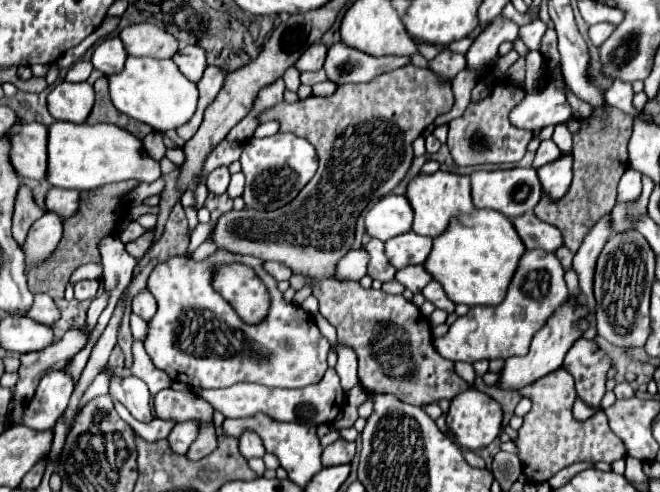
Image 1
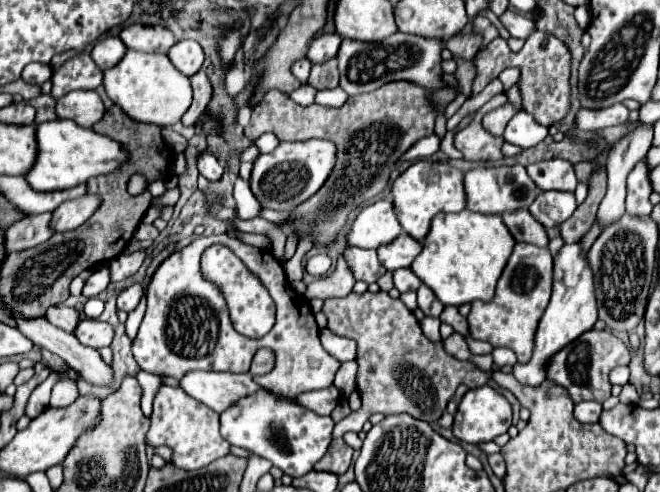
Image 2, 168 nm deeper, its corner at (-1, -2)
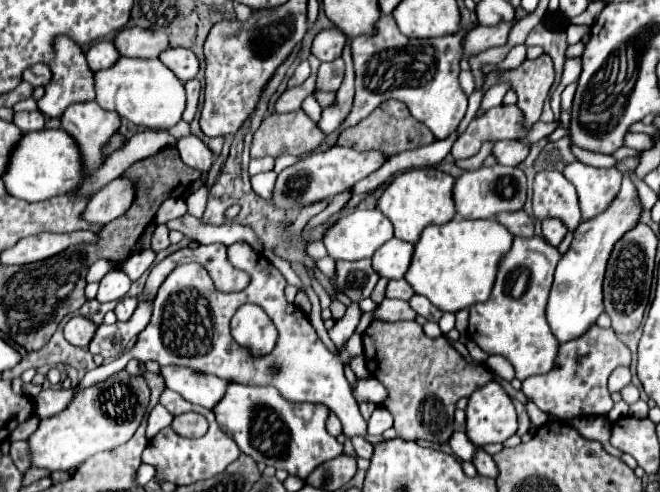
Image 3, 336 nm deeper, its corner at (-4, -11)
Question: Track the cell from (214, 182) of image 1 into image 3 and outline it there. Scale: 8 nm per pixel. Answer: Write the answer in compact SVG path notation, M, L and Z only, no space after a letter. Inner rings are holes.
M186 135L186 137L178 139L176 149L178 149L182 161L188 167L194 167L198 171L208 171L214 163L212 151L196 135Z

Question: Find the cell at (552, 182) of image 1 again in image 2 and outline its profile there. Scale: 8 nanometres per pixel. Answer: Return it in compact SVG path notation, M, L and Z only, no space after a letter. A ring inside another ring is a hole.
M547 190L547 192L539 192L535 202L529 206L529 212L545 228L553 228L565 222L575 208L577 208L577 202L573 192Z

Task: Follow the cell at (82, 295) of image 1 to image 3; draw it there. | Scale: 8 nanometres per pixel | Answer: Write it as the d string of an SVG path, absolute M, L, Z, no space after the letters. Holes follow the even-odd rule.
M114 269L114 271L110 271L110 273L106 273L106 275L102 277L96 299L98 299L100 303L120 301L120 299L126 297L130 285L132 285L130 277L128 277L122 269Z

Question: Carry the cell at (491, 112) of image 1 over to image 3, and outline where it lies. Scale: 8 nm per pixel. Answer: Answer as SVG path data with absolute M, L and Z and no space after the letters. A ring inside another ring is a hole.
M500 105L500 107L494 107L490 111L486 111L484 117L478 117L478 119L472 119L470 125L466 127L466 131L458 137L458 141L454 143L452 147L452 157L454 159L468 159L472 155L476 155L482 147L484 141L498 141L498 139L526 139L530 143L536 143L544 137L548 137L552 131L554 131L554 123L544 123L544 121L538 121L532 131L526 131L524 125L524 115L520 113L520 109L516 105Z

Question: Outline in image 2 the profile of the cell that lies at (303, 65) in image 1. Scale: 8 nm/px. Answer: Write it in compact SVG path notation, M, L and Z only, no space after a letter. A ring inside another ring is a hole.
M319 34L307 52L307 58L311 64L323 64L331 58L335 58L337 50L341 44L341 36L339 34Z

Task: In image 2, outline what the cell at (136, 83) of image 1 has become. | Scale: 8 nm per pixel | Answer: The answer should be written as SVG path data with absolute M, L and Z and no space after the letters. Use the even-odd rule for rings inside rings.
M129 50L117 66L103 72L103 86L107 96L117 106L121 106L121 110L129 118L137 122L157 124L161 128L177 124L191 106L193 98L189 78L177 72L177 68L165 54L147 54Z

